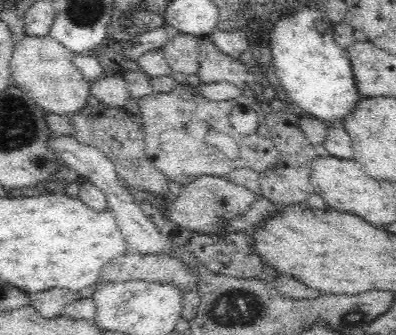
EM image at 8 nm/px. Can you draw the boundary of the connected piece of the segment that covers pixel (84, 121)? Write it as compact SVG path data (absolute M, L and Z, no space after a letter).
M129 98L123 107L112 108L103 103L97 106L87 104L78 114L70 117L74 127L72 135L85 145L99 149L107 159L116 165L116 172L129 186L136 190L161 195L171 199L167 186L169 179L155 168L146 153L146 137L140 108L134 98Z

